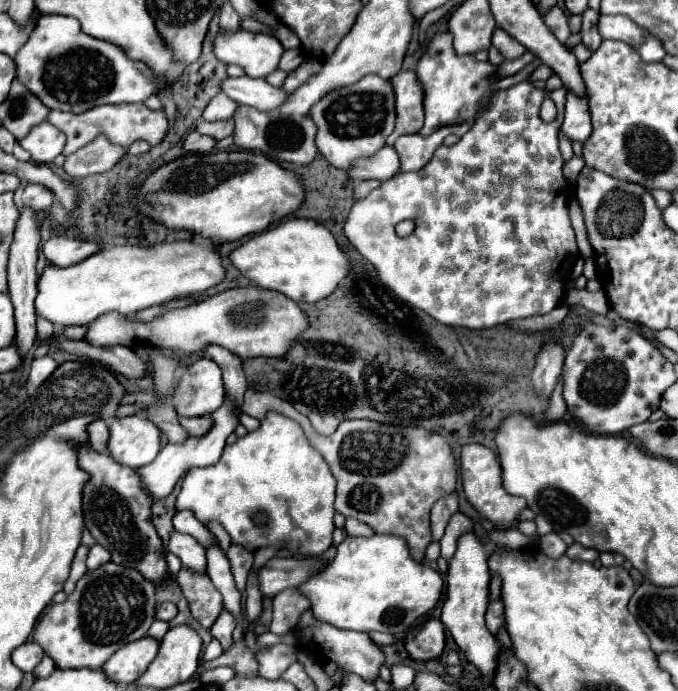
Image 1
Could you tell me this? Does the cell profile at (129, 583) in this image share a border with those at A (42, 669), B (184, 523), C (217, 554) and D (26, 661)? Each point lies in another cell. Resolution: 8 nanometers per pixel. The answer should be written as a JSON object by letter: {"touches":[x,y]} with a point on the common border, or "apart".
{"A":{"touches":[51,659]},"B":"apart","C":"apart","D":{"touches":[39,645]}}

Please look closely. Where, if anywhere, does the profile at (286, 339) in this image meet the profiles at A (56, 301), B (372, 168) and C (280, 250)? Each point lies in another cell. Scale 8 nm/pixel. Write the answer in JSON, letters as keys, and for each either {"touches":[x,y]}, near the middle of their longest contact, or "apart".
{"A":{"touches":[111,312]},"B":"apart","C":{"touches":[277,291]}}

